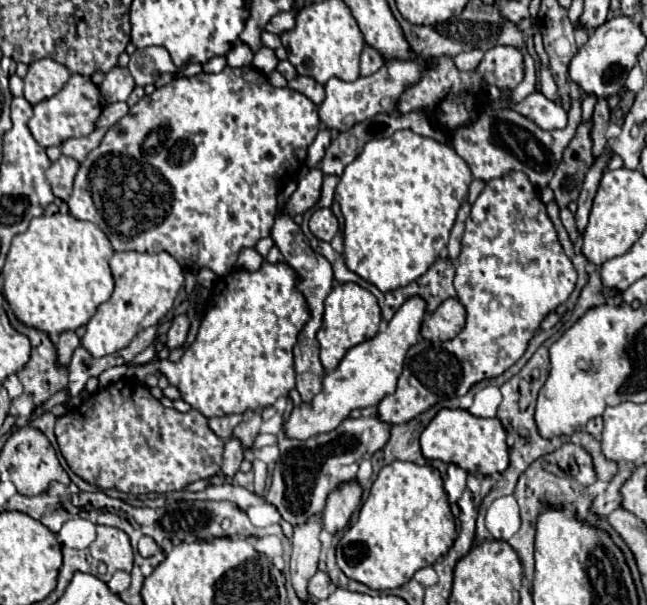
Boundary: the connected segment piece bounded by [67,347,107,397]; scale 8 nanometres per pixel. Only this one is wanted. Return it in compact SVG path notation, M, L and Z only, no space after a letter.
M79 347L69 363L69 385L67 385L69 397L77 397L85 387L87 379L99 377L103 369L107 369L107 359L95 359L83 347Z

